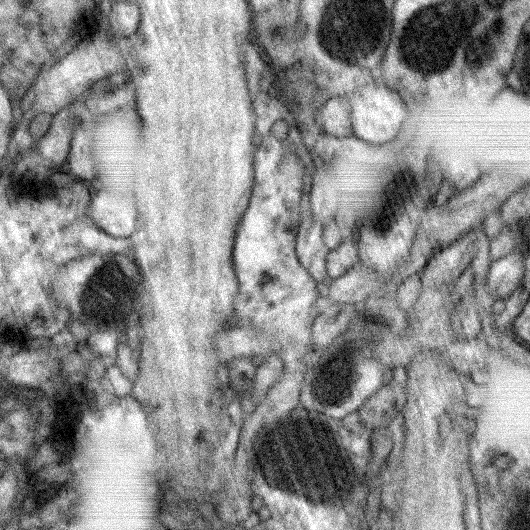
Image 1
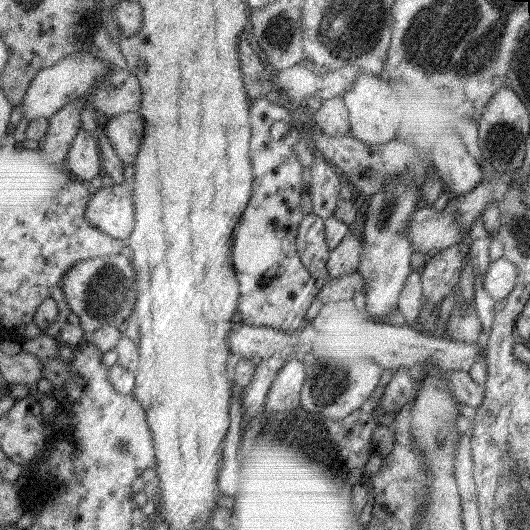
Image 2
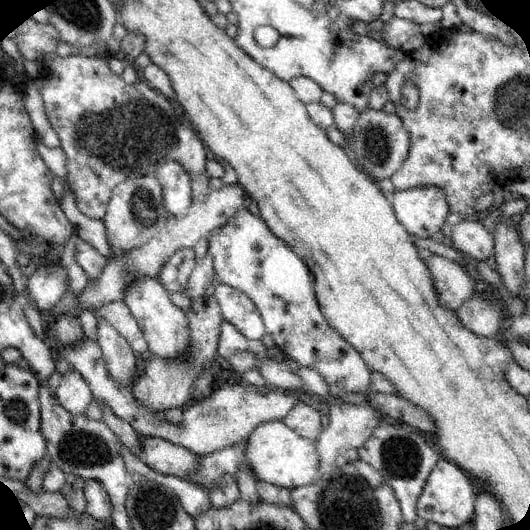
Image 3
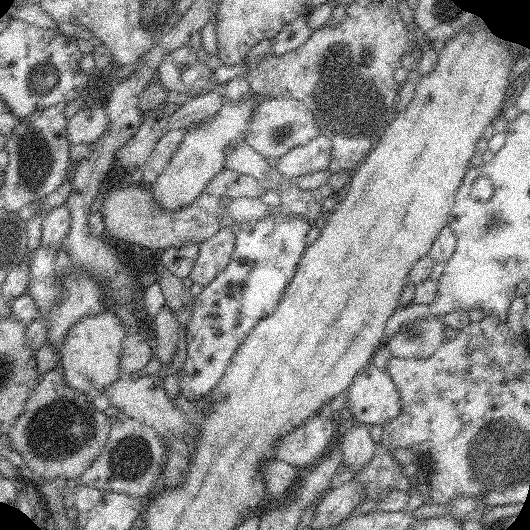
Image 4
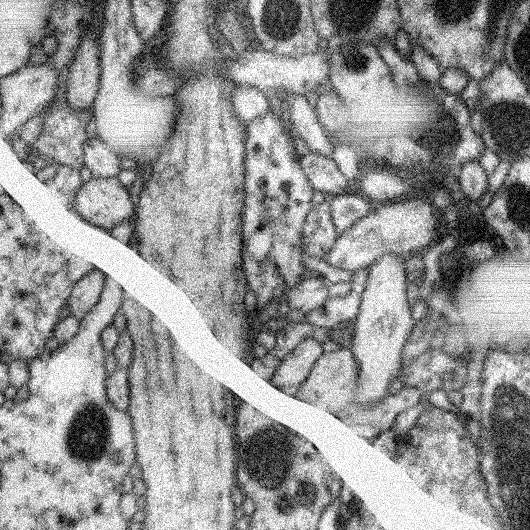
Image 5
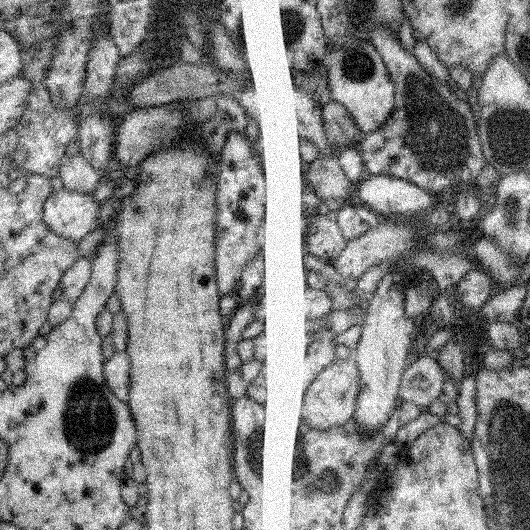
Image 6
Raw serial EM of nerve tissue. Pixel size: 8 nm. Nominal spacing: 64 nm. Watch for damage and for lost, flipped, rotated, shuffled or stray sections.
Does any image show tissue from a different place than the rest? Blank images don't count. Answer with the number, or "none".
none

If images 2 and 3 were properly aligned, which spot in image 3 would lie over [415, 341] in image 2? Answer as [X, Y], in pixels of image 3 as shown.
[100, 297]

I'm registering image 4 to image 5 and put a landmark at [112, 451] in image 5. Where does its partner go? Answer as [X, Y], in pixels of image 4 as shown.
[480, 197]

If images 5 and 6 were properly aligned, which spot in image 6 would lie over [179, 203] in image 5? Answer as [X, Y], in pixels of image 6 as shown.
[159, 214]

